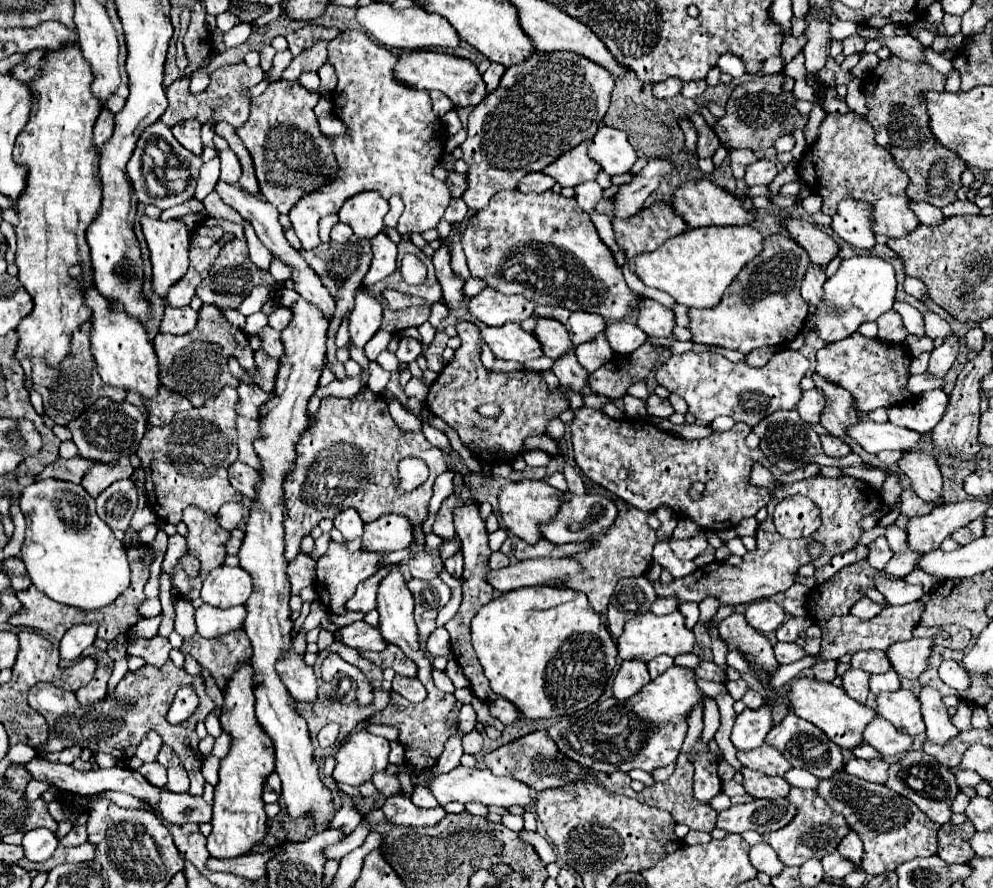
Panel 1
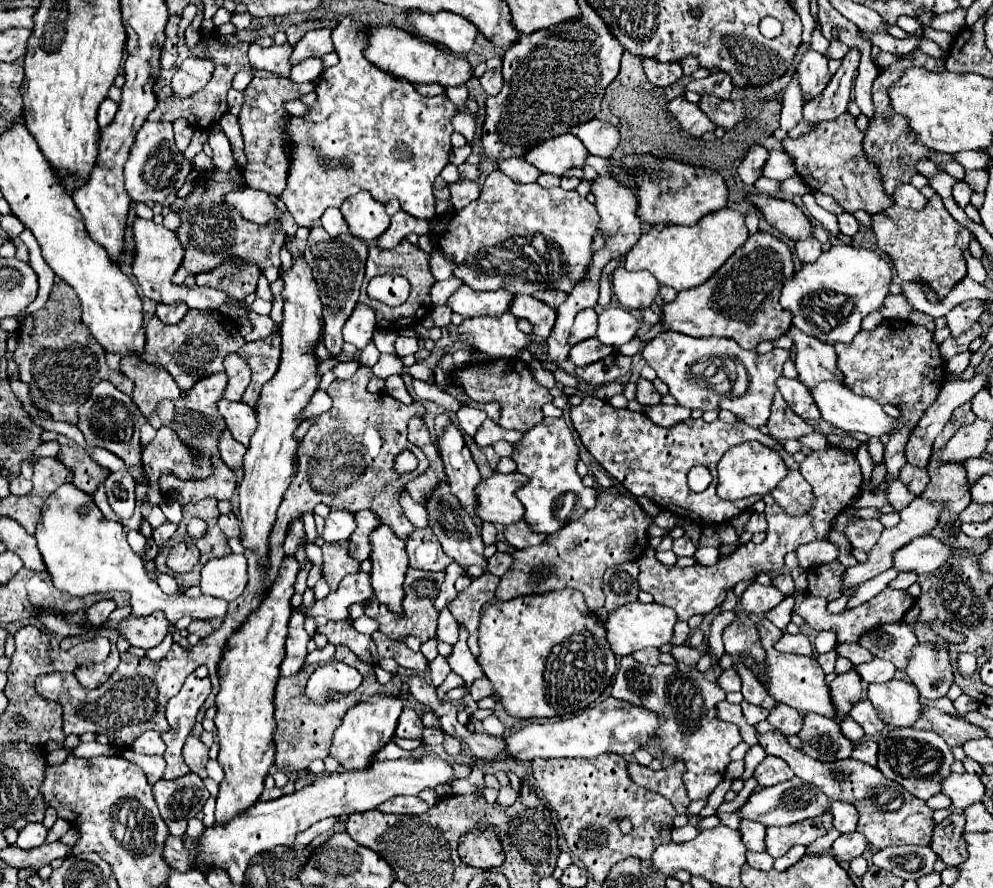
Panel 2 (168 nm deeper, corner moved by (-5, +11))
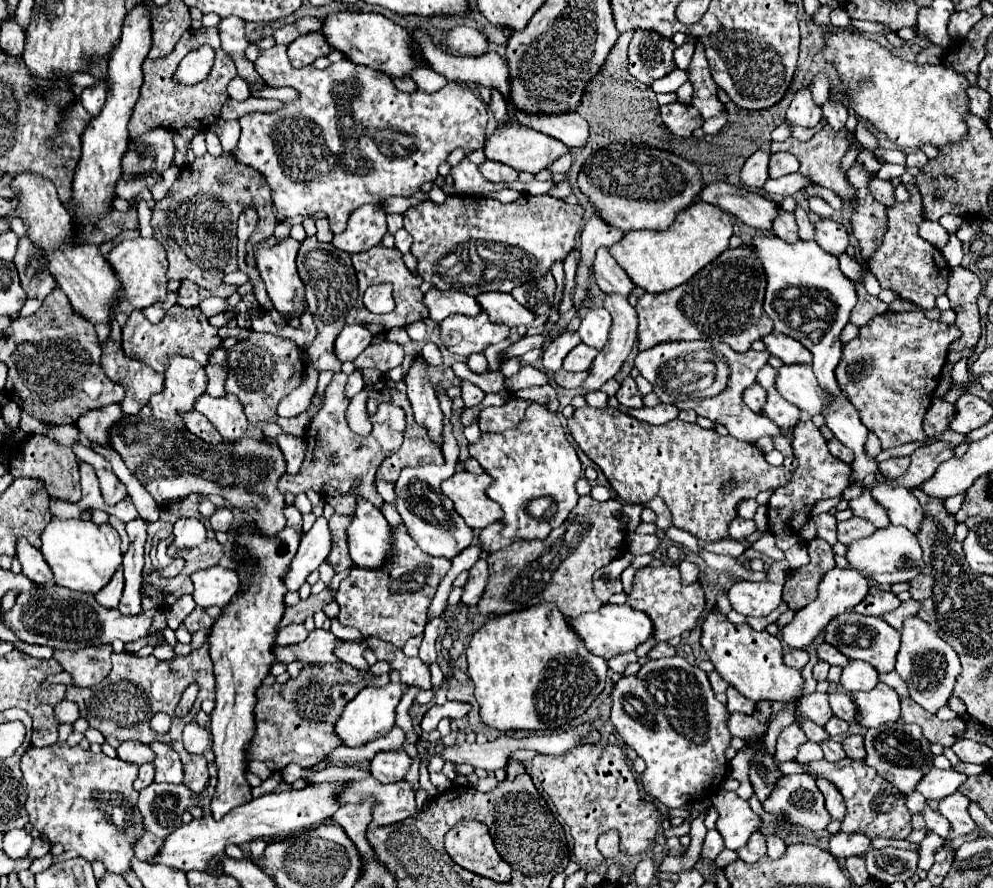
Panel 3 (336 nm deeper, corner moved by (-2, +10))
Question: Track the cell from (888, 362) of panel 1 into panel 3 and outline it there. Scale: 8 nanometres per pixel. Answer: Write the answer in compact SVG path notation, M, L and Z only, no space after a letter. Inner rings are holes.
M886 311L860 327L858 337L844 345L842 359L836 367L838 387L856 407L862 423L880 437L882 449L926 439L922 429L924 415L940 383L948 345L958 337L960 331L956 325L930 321L922 311Z

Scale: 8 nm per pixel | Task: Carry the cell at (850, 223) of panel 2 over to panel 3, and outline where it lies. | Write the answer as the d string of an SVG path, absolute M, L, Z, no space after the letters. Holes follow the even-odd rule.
M832 219L818 221L816 223L816 243L822 249L828 249L828 253L840 255L848 247L848 231L844 229L844 225Z

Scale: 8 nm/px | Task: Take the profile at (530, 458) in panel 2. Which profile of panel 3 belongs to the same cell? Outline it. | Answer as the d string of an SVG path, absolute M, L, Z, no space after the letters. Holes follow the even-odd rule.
M532 403L526 409L524 421L516 429L510 429L504 433L482 433L482 441L476 445L470 445L468 449L470 449L470 455L474 459L478 459L478 463L486 469L486 473L494 479L494 485L490 485L486 493L492 501L498 501L500 507L504 509L504 523L506 523L506 527L502 529L504 537L508 537L512 541L516 541L516 539L544 539L544 537L548 537L548 533L554 527L560 527L566 521L568 513L576 507L578 493L574 489L574 483L582 471L580 459L576 455L576 449L568 441L558 415L548 411L546 407ZM538 497L552 497L556 501L556 505L554 505L554 509L548 509L546 515L536 519L528 513L528 505L530 505L530 501L534 501Z

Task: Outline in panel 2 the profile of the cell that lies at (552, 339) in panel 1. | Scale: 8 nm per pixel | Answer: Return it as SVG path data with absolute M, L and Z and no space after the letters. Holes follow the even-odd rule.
M515 294L515 300L511 300L511 308L509 312L519 320L525 318L529 320L529 324L533 326L533 334L541 336L543 340L551 334L551 328L555 324L555 310L549 308L547 304L543 304L541 300L533 298L533 296L523 296L523 294Z

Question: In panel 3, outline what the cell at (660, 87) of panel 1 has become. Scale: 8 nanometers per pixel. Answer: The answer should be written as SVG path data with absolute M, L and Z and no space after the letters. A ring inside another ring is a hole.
M638 29L628 49L628 69L632 77L650 87L656 79L662 79L664 75L674 71L674 49L676 45L672 41L664 41L664 37L660 37L658 33L644 33Z

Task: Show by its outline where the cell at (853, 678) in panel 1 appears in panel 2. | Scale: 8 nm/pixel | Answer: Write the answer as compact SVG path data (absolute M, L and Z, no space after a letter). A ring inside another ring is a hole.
M855 670L839 674L829 686L831 686L831 702L835 704L835 712L839 712L839 716L847 714L863 692L861 678Z

